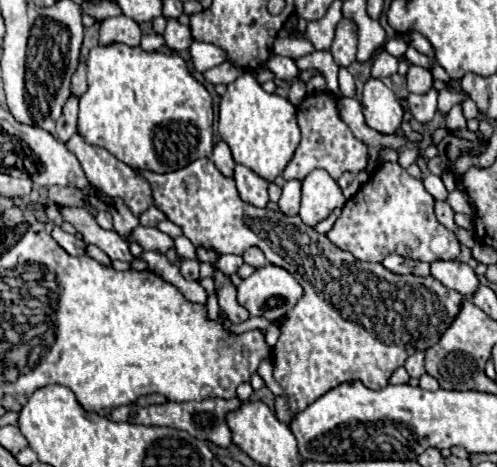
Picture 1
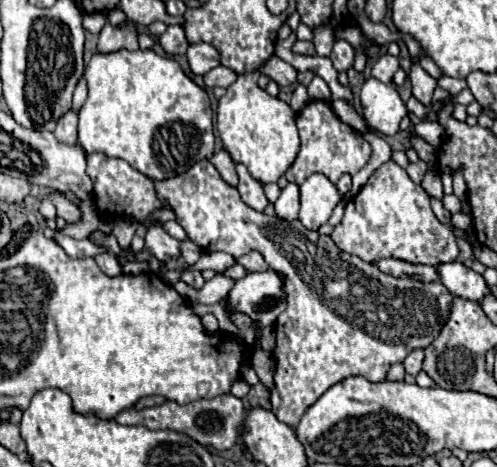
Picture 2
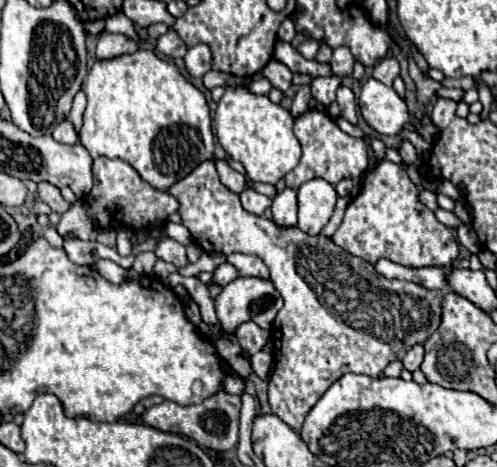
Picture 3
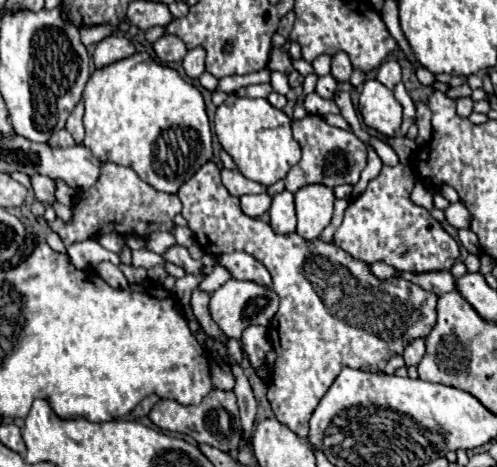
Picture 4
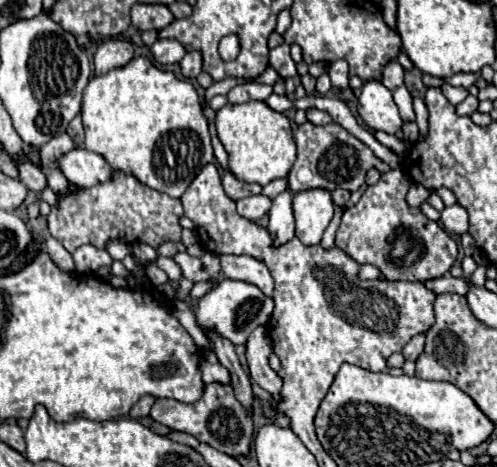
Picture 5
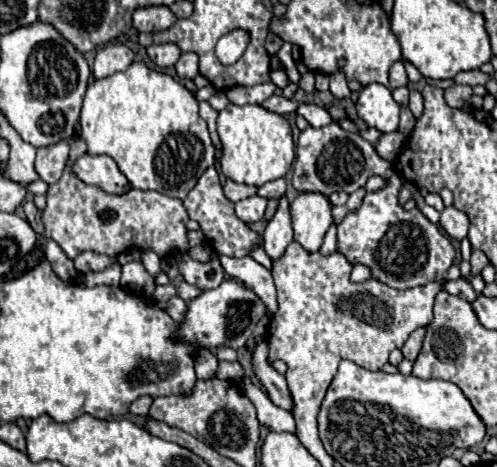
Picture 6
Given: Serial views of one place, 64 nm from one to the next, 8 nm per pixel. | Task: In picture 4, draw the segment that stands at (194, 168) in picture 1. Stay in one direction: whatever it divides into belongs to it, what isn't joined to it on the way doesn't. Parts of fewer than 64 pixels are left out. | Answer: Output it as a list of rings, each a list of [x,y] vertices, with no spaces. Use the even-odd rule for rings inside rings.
[[[206,162],[188,182],[184,182],[178,190],[178,198],[184,206],[182,216],[186,218],[188,228],[194,232],[196,242],[202,246],[204,252],[220,256],[242,250],[268,268],[272,276],[272,290],[280,296],[280,308],[268,328],[272,336],[272,346],[278,356],[268,386],[268,402],[274,416],[290,430],[294,430],[300,438],[306,440],[308,420],[320,398],[342,372],[342,368],[350,366],[362,372],[382,372],[386,362],[394,354],[402,354],[410,342],[426,338],[432,332],[436,324],[436,312],[428,312],[430,296],[426,290],[400,278],[380,280],[370,272],[368,264],[364,264],[362,260],[354,260],[340,246],[322,242],[320,238],[310,242],[296,232],[276,234],[268,222],[246,216],[240,208],[240,200],[232,196],[220,182],[220,170],[214,162]]]

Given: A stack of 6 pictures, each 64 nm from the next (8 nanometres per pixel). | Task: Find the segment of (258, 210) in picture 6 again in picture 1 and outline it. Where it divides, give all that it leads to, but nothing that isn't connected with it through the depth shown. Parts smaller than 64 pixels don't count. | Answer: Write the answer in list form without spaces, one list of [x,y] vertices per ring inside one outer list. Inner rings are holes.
[[[238,164],[234,168],[234,180],[240,192],[240,198],[252,206],[264,208],[268,204],[268,186],[270,182],[264,180],[262,176],[258,176],[256,172],[252,172],[250,168]]]

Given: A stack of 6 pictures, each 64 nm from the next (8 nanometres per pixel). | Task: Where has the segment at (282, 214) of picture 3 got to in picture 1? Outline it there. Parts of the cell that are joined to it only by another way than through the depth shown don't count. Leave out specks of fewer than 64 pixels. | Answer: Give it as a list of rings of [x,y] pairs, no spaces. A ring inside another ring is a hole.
[[[288,180],[282,188],[282,198],[278,202],[280,210],[288,216],[298,214],[300,208],[300,194],[302,194],[302,182],[300,180]]]

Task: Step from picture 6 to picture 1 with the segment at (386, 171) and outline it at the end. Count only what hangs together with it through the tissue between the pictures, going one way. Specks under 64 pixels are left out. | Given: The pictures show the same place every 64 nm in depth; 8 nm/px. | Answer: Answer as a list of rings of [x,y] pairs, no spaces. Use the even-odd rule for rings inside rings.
[[[326,90],[308,94],[298,106],[298,126],[302,130],[302,140],[292,160],[284,168],[284,180],[304,180],[314,168],[324,168],[334,180],[338,180],[344,172],[362,172],[366,168],[368,150],[364,148],[364,144],[360,144],[360,140],[352,136],[350,128],[340,118],[338,98],[332,92]]]

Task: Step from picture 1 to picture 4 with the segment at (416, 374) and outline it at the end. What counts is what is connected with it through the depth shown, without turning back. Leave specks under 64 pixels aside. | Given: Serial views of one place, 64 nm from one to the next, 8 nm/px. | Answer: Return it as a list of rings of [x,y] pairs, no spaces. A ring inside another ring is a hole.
[[[420,338],[420,340],[414,340],[412,344],[408,344],[408,348],[404,350],[402,356],[404,356],[406,366],[418,366],[424,356],[424,340]]]

